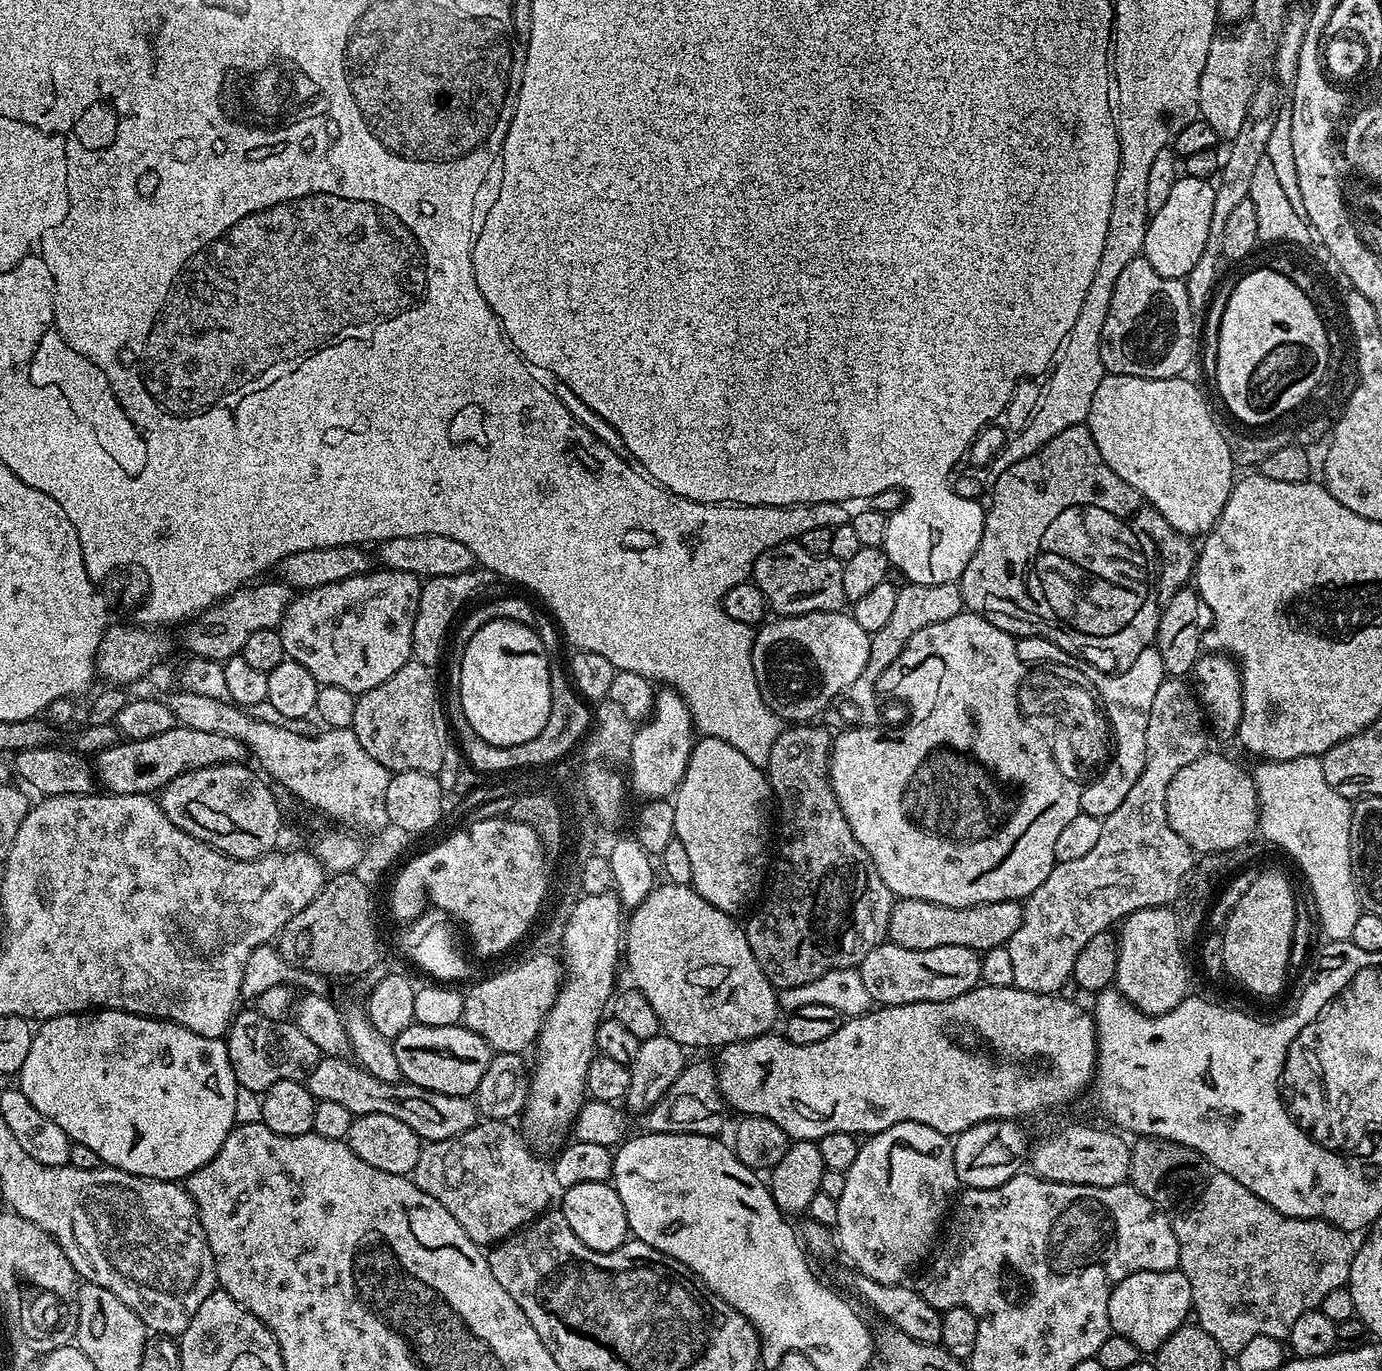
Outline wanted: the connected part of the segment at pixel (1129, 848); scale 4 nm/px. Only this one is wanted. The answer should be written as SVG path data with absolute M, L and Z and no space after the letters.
M1165 678L1162 686L1158 686L1158 694L1154 694L1154 702L1150 706L1150 722L1146 725L1146 766L1142 774L1138 774L1138 782L1134 782L1134 790L1126 794L1122 806L1118 806L1114 814L1103 817L1102 835L1098 843L1083 858L1057 862L1046 882L1042 882L1042 886L1038 886L1038 890L1023 901L1022 926L1018 926L1014 938L1010 938L1006 945L1014 965L1015 987L1047 996L1059 993L1063 989L1060 987L1069 983L1078 950L1082 950L1082 946L1086 946L1094 934L1109 931L1131 912L1171 905L1185 891L1186 881L1192 874L1194 853L1185 840L1174 834L1166 818L1166 790L1182 766L1204 755L1209 747L1210 732L1195 691L1184 683L1180 678Z

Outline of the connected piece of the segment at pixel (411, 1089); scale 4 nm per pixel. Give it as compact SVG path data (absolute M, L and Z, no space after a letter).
M321 1055L319 1062L308 1072L306 1083L315 1100L344 1106L352 1112L353 1117L362 1114L390 1114L390 1118L406 1122L406 1126L410 1126L410 1130L414 1130L414 1134L418 1134L424 1142L454 1138L478 1123L475 1099L438 1094L434 1090L426 1090L407 1082L379 1081L360 1064L343 1056Z

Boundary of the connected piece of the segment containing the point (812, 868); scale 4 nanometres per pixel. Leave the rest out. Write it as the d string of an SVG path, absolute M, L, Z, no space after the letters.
M816 722L785 727L770 750L766 765L774 804L780 807L780 861L777 864L775 861L776 877L773 880L771 877L768 897L766 892L764 905L762 900L748 924L746 920L746 931L756 960L780 990L806 986L806 982L814 982L835 968L856 968L870 950L885 943L888 935L894 897L886 882L882 882L867 850L854 838L838 806L828 777L833 739L833 733Z

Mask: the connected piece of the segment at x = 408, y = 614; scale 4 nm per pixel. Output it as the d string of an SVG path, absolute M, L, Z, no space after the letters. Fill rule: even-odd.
M373 570L365 576L300 592L286 610L278 629L285 657L306 666L319 685L342 686L342 690L350 690L353 694L374 690L374 686L386 682L390 674L398 674L404 663L412 659L414 618L418 614L421 583L421 577L409 572Z

